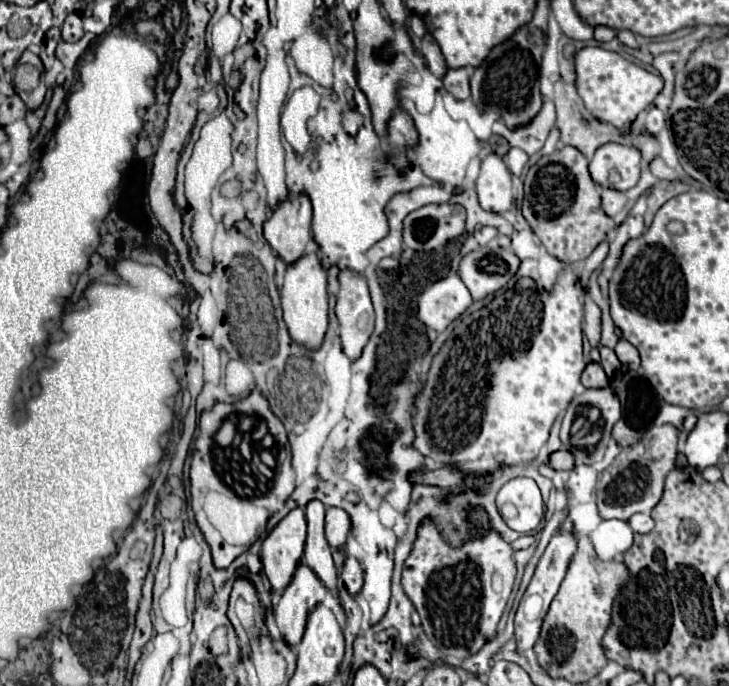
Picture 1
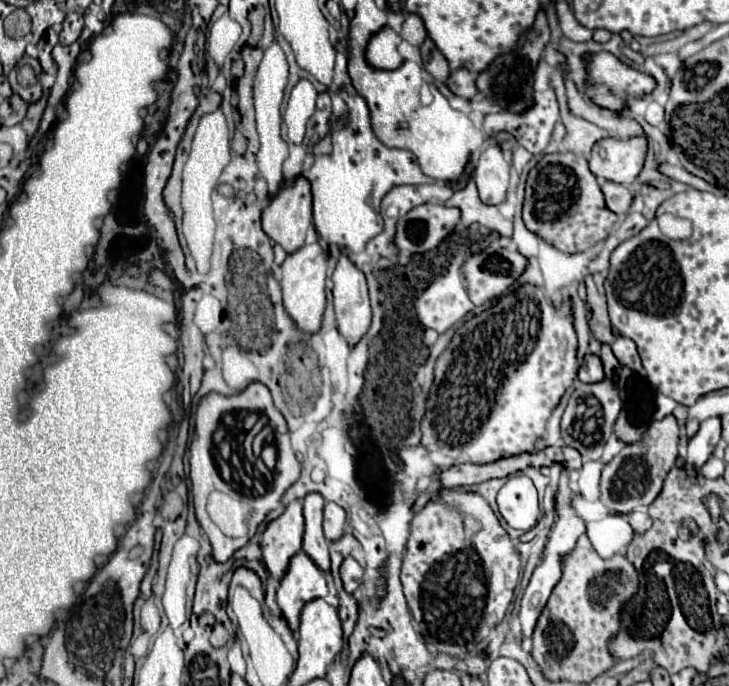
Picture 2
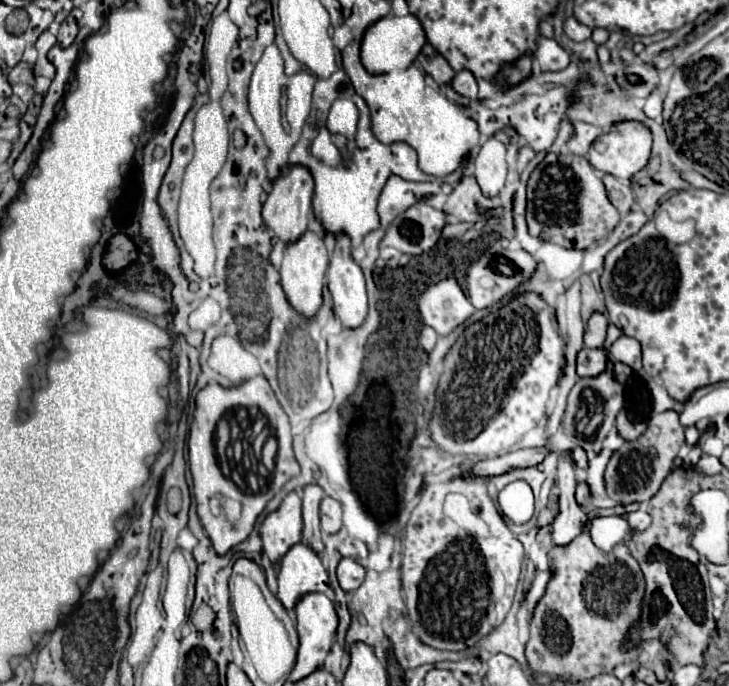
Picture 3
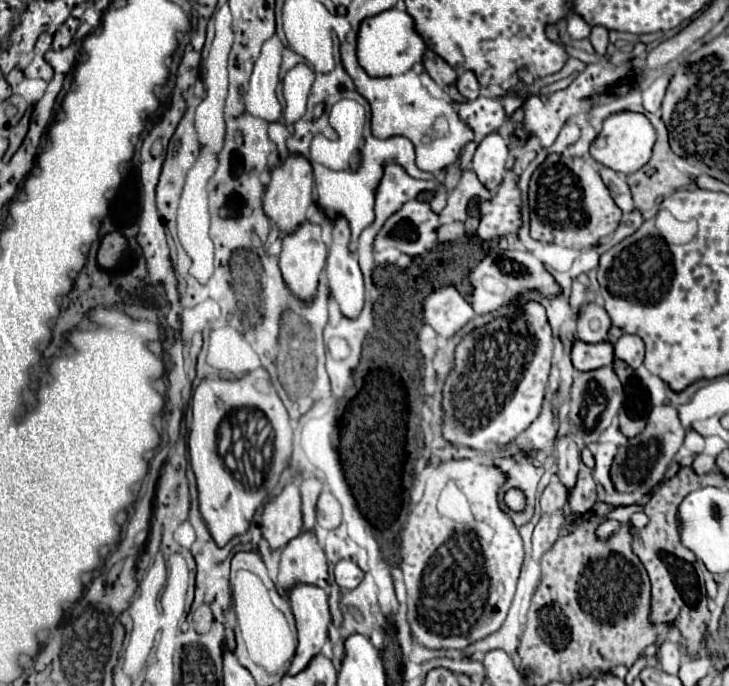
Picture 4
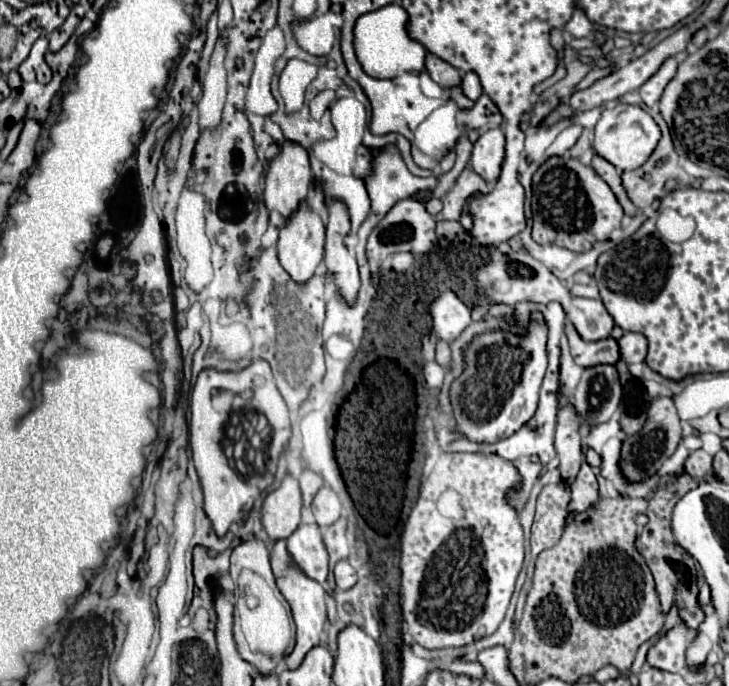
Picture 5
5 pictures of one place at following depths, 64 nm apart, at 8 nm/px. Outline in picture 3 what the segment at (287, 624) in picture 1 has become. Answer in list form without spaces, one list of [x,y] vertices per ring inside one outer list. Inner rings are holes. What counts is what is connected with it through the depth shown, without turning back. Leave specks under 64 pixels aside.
[[[296,544],[280,562],[278,570],[278,600],[292,612],[296,600],[304,592],[326,592],[328,590],[328,572],[320,556],[310,550],[306,544]]]

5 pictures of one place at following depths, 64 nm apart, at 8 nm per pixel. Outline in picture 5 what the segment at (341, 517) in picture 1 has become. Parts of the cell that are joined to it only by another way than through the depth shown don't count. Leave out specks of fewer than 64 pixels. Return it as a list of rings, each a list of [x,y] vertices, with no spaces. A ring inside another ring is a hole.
[[[322,488],[312,502],[312,514],[316,518],[316,524],[330,526],[340,518],[340,512],[342,512],[342,504],[338,496],[334,496],[330,488]]]

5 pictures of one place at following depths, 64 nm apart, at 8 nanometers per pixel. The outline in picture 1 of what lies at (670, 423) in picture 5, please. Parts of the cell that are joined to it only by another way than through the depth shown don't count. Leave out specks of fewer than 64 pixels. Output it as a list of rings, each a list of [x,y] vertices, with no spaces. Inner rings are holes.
[[[658,426],[658,428],[650,428],[636,446],[630,446],[628,450],[616,456],[616,460],[602,472],[598,480],[596,498],[602,520],[618,518],[628,522],[630,516],[636,512],[650,514],[654,510],[654,506],[662,498],[664,478],[674,468],[674,460],[678,452],[676,442],[678,442],[678,432],[674,426]]]

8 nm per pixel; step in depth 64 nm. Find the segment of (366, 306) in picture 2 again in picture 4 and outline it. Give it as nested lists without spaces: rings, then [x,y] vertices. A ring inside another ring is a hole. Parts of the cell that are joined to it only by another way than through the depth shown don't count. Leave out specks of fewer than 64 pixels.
[[[338,218],[332,230],[332,248],[326,260],[326,274],[342,316],[354,320],[364,308],[364,280],[356,258],[348,250],[348,244],[350,228],[346,220]]]

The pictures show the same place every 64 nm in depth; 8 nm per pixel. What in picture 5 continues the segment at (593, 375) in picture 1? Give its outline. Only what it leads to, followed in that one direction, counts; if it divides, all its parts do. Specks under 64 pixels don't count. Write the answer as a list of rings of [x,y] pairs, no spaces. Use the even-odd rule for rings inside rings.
[[[570,326],[568,328],[568,342],[570,342],[570,354],[572,354],[574,362],[582,368],[592,368],[596,364],[616,364],[620,358],[618,344],[614,338],[586,342]]]

